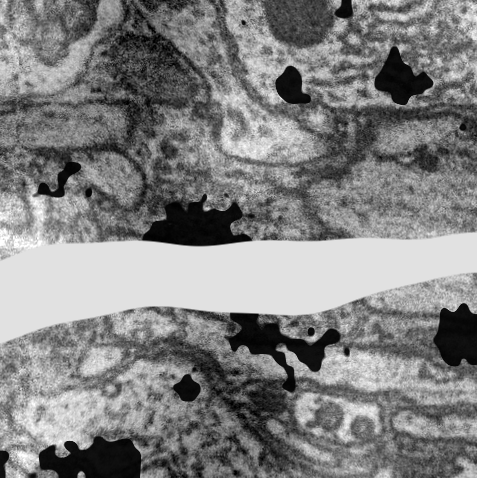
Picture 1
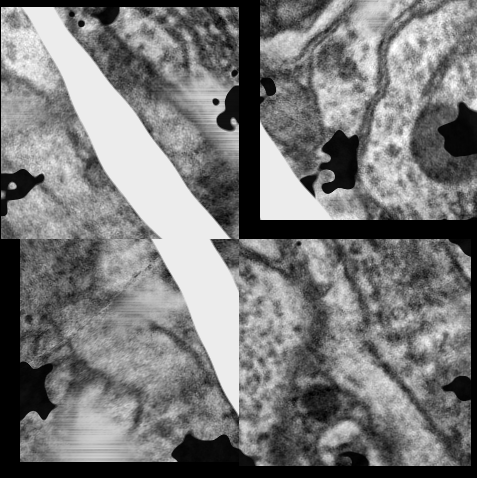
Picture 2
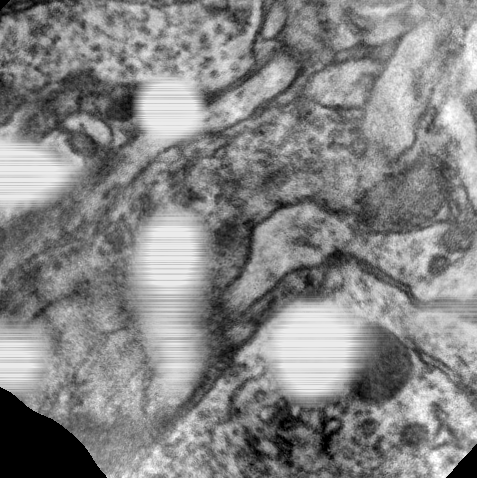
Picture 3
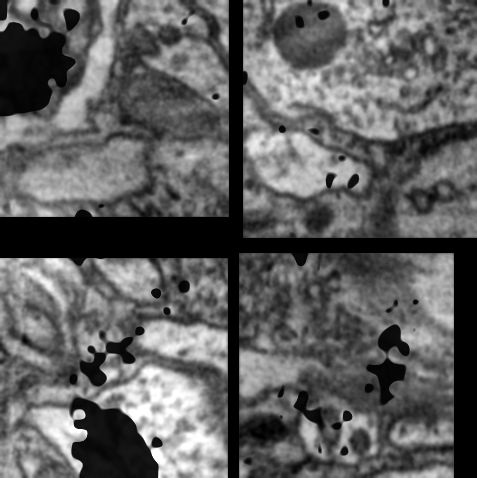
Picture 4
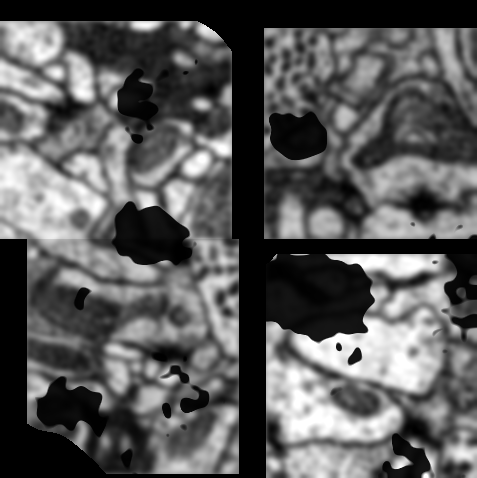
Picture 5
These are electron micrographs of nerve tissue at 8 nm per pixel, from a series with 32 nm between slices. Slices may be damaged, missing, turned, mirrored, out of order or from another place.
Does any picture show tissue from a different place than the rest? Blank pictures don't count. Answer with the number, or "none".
5

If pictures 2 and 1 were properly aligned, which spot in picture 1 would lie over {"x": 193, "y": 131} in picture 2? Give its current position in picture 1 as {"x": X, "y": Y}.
{"x": 452, "y": 121}

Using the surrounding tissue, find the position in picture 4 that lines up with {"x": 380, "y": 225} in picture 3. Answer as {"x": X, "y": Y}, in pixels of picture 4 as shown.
{"x": 196, "y": 105}

